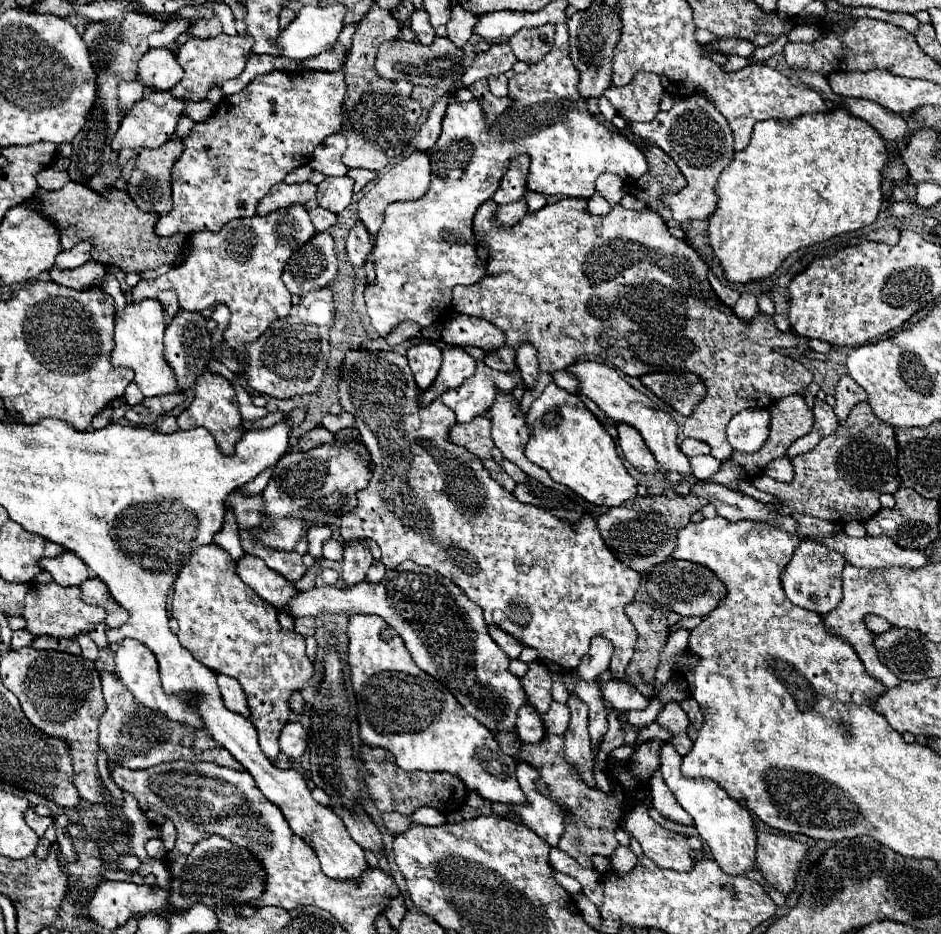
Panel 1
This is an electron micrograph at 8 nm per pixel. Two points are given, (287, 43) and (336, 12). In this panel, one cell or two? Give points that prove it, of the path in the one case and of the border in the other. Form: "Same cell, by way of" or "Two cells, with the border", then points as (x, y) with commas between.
Same cell, by way of (316, 32)

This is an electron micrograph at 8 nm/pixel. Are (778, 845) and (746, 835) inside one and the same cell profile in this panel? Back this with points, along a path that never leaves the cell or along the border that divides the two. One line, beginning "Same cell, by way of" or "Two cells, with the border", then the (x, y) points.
Two cells, with the border (755, 869), (758, 845), (757, 828)

